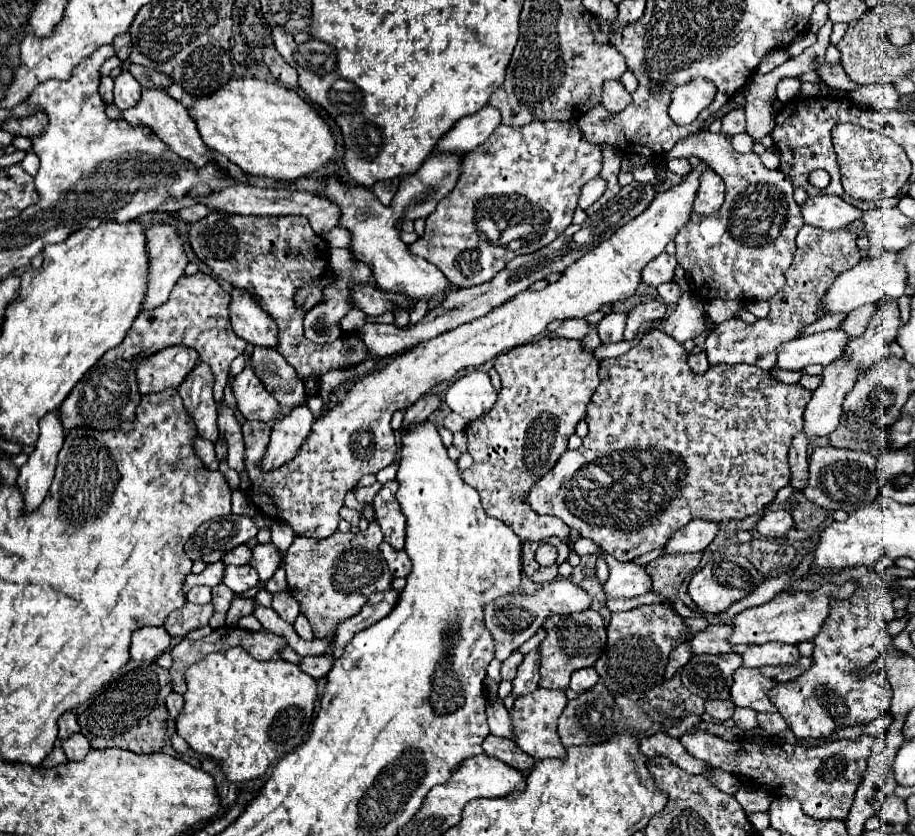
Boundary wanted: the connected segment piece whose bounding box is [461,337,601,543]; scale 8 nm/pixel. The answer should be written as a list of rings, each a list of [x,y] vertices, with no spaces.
[[[541,337],[533,343],[527,343],[523,347],[515,347],[495,359],[495,369],[501,377],[501,391],[497,395],[495,405],[489,413],[481,415],[479,419],[471,421],[465,427],[467,433],[467,451],[473,457],[473,465],[461,473],[463,481],[477,489],[483,509],[487,515],[503,521],[507,527],[519,535],[521,541],[533,541],[533,539],[547,539],[547,537],[559,537],[563,543],[569,543],[571,529],[547,515],[537,515],[531,511],[529,505],[525,505],[521,499],[527,495],[527,491],[533,487],[537,479],[541,479],[551,467],[557,463],[557,459],[567,451],[567,441],[575,433],[577,423],[585,419],[587,405],[591,401],[591,395],[595,393],[599,385],[599,363],[593,353],[589,353],[581,341],[575,339],[547,339]]]

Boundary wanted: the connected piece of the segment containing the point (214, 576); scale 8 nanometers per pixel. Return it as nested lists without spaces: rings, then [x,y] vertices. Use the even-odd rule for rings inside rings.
[[[219,561],[219,563],[207,565],[205,571],[199,573],[199,575],[189,573],[189,575],[187,575],[187,581],[185,581],[185,585],[183,585],[183,593],[187,593],[187,591],[189,591],[191,587],[195,587],[195,585],[209,585],[209,587],[219,585],[221,579],[223,579],[223,569],[225,569],[225,565]]]

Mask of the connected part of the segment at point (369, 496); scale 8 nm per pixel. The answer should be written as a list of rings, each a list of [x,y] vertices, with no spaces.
[[[373,483],[371,487],[363,487],[363,489],[357,489],[357,501],[359,503],[371,503],[373,501],[373,497],[375,497],[375,493],[381,489],[381,485],[379,483]]]

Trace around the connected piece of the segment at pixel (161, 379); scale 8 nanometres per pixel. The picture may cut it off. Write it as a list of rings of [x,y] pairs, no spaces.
[[[177,345],[167,347],[147,359],[143,359],[137,367],[137,381],[141,393],[159,393],[163,389],[177,389],[179,383],[193,371],[195,363],[199,363],[199,355],[195,349]]]

